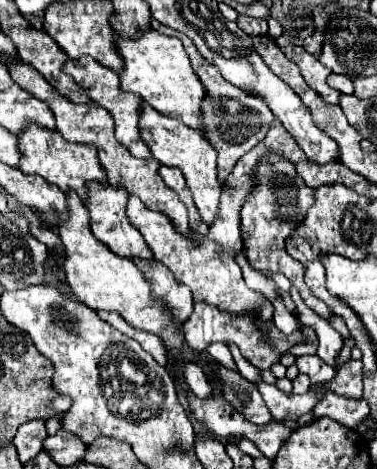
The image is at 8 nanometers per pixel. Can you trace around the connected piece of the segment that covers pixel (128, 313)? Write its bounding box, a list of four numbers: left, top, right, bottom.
[57,191,183,357]

